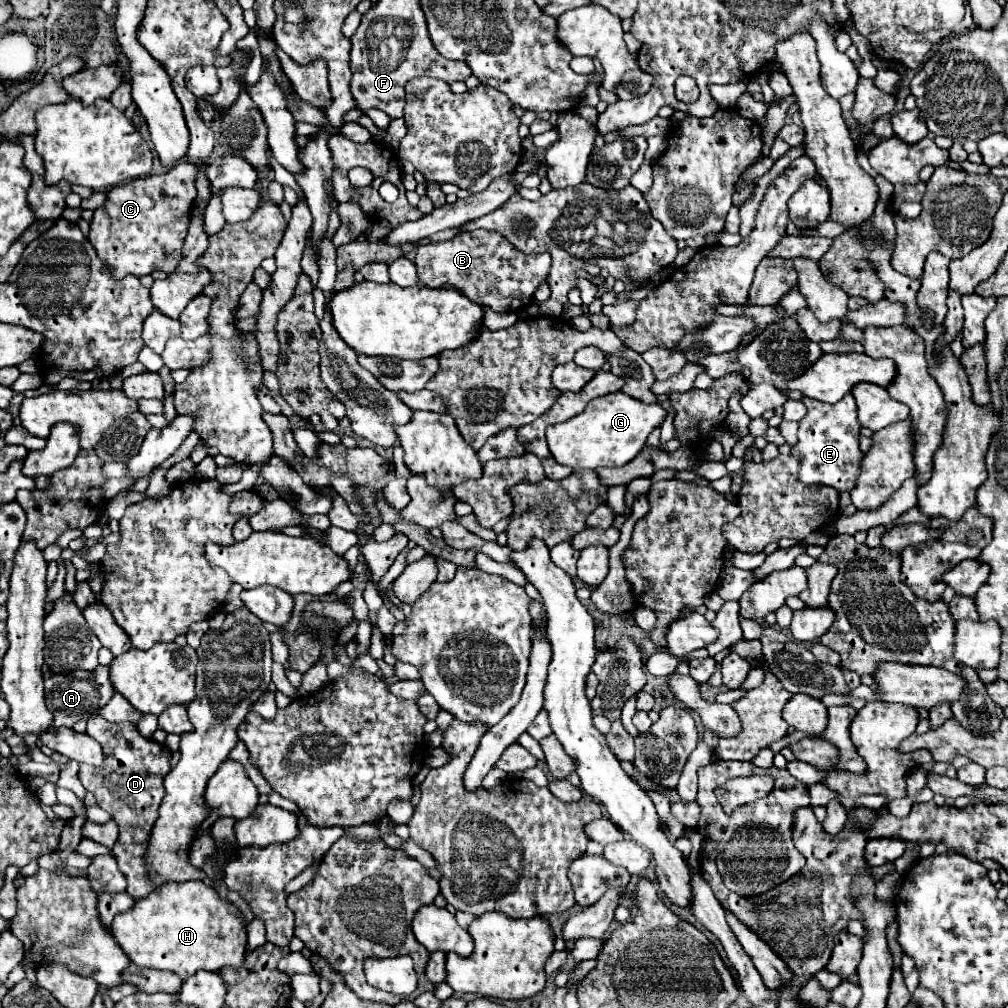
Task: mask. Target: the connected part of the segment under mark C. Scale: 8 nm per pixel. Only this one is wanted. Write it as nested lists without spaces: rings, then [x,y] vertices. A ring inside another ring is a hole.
[[[179,163],[161,175],[145,175],[125,185],[117,185],[107,193],[105,205],[95,209],[89,241],[97,257],[117,277],[133,273],[137,277],[155,269],[173,273],[183,257],[183,241],[189,227],[189,209],[197,193],[193,193],[193,165]]]

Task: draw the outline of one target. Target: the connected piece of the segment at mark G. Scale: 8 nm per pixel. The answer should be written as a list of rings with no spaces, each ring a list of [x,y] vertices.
[[[617,391],[613,395],[593,399],[583,413],[577,417],[551,425],[547,429],[549,451],[553,453],[559,465],[579,469],[599,469],[599,467],[621,467],[629,463],[645,445],[647,435],[659,427],[665,419],[667,411],[659,403],[639,403]]]

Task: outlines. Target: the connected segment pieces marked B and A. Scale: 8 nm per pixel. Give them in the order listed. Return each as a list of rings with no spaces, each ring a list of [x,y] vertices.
[[[475,229],[467,233],[457,233],[451,241],[421,245],[417,249],[415,265],[419,279],[427,287],[443,287],[445,283],[451,283],[471,301],[483,303],[493,311],[507,313],[521,311],[533,303],[535,289],[549,275],[551,255],[525,255],[501,233]]]
[[[97,667],[93,673],[53,673],[45,679],[45,701],[47,709],[55,715],[55,727],[73,727],[77,721],[87,721],[97,715],[101,707],[113,697],[115,689],[109,685],[109,667]]]

